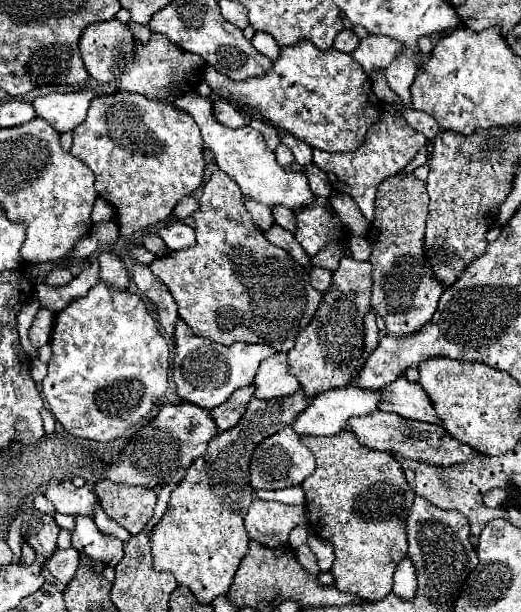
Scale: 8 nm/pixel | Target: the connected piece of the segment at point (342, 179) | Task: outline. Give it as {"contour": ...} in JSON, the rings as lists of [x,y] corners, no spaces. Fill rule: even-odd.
{"contour":[[[385,109],[379,121],[371,127],[367,141],[363,141],[363,145],[359,145],[355,153],[325,153],[319,149],[313,149],[313,163],[327,173],[329,183],[333,185],[335,191],[351,195],[359,205],[363,217],[367,221],[373,221],[373,213],[375,213],[373,205],[375,205],[375,193],[379,183],[399,173],[425,143],[427,143],[427,137],[423,133],[409,127],[407,121],[397,113]]]}

